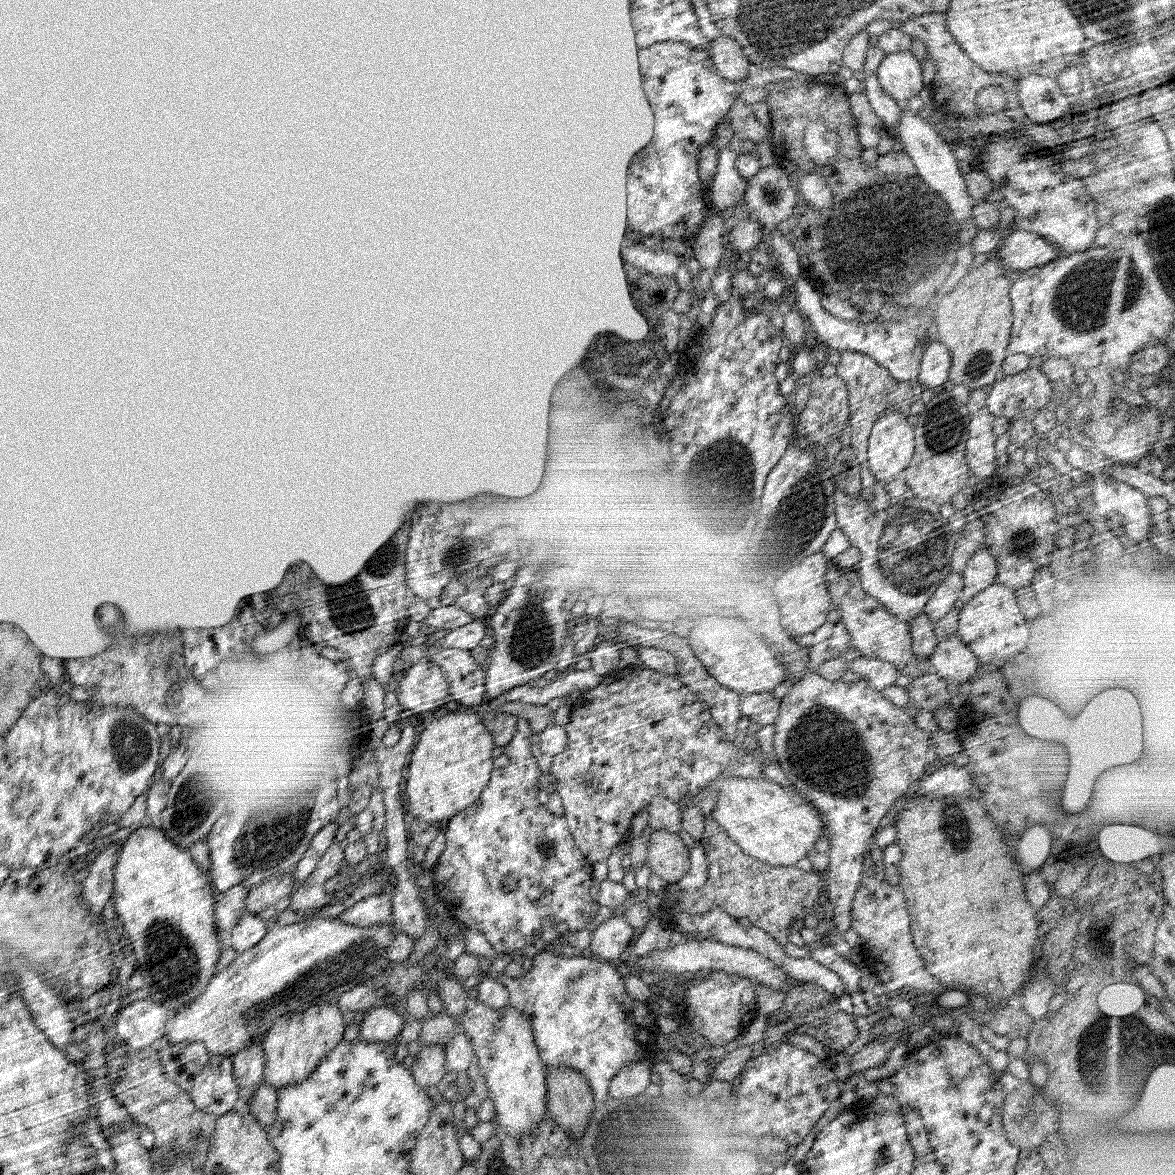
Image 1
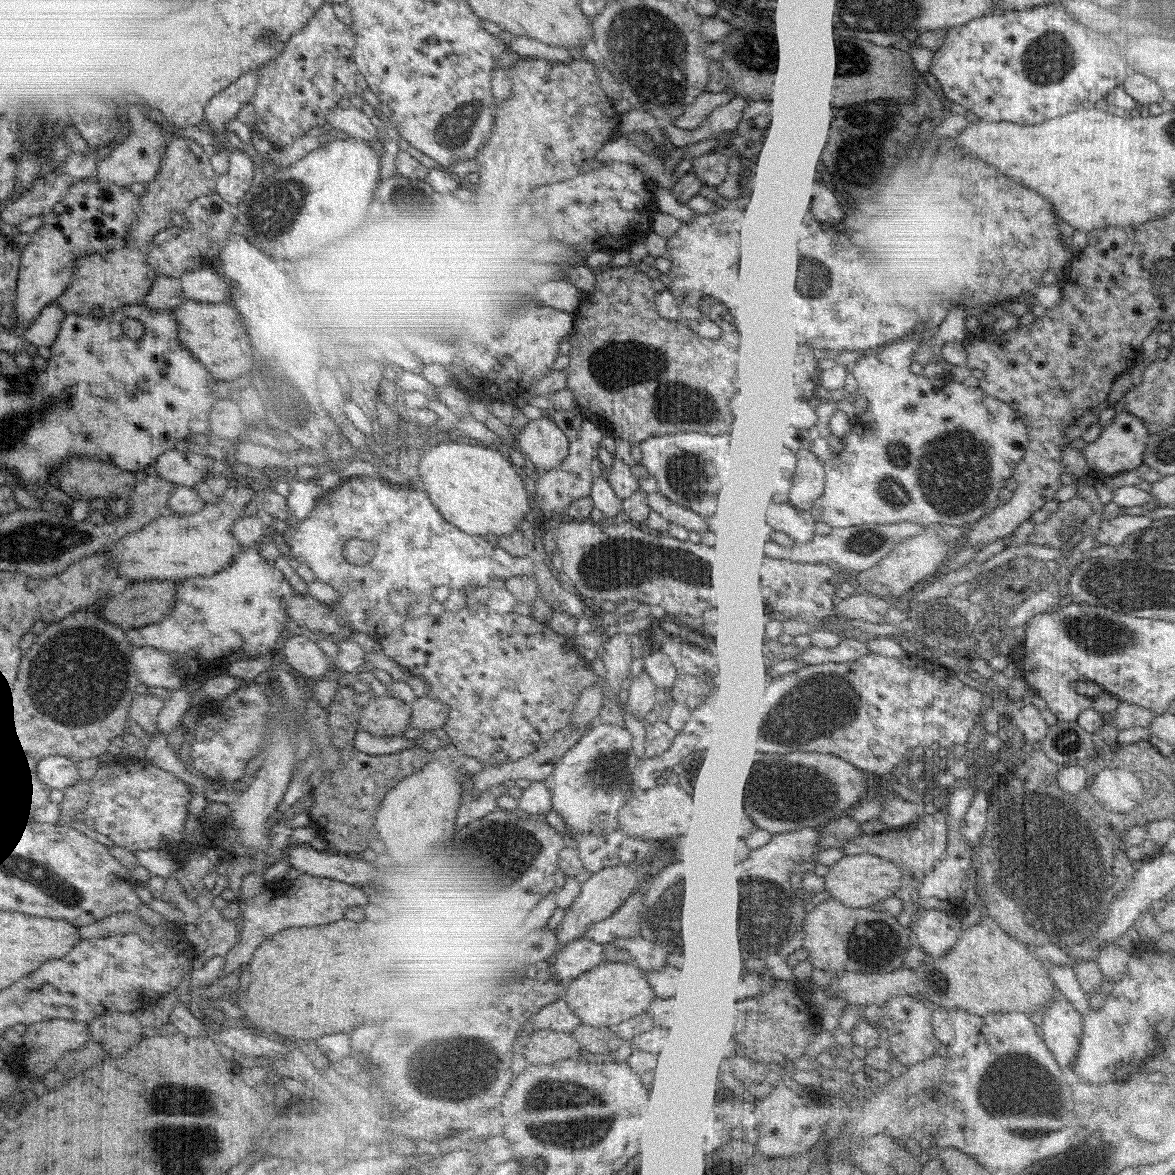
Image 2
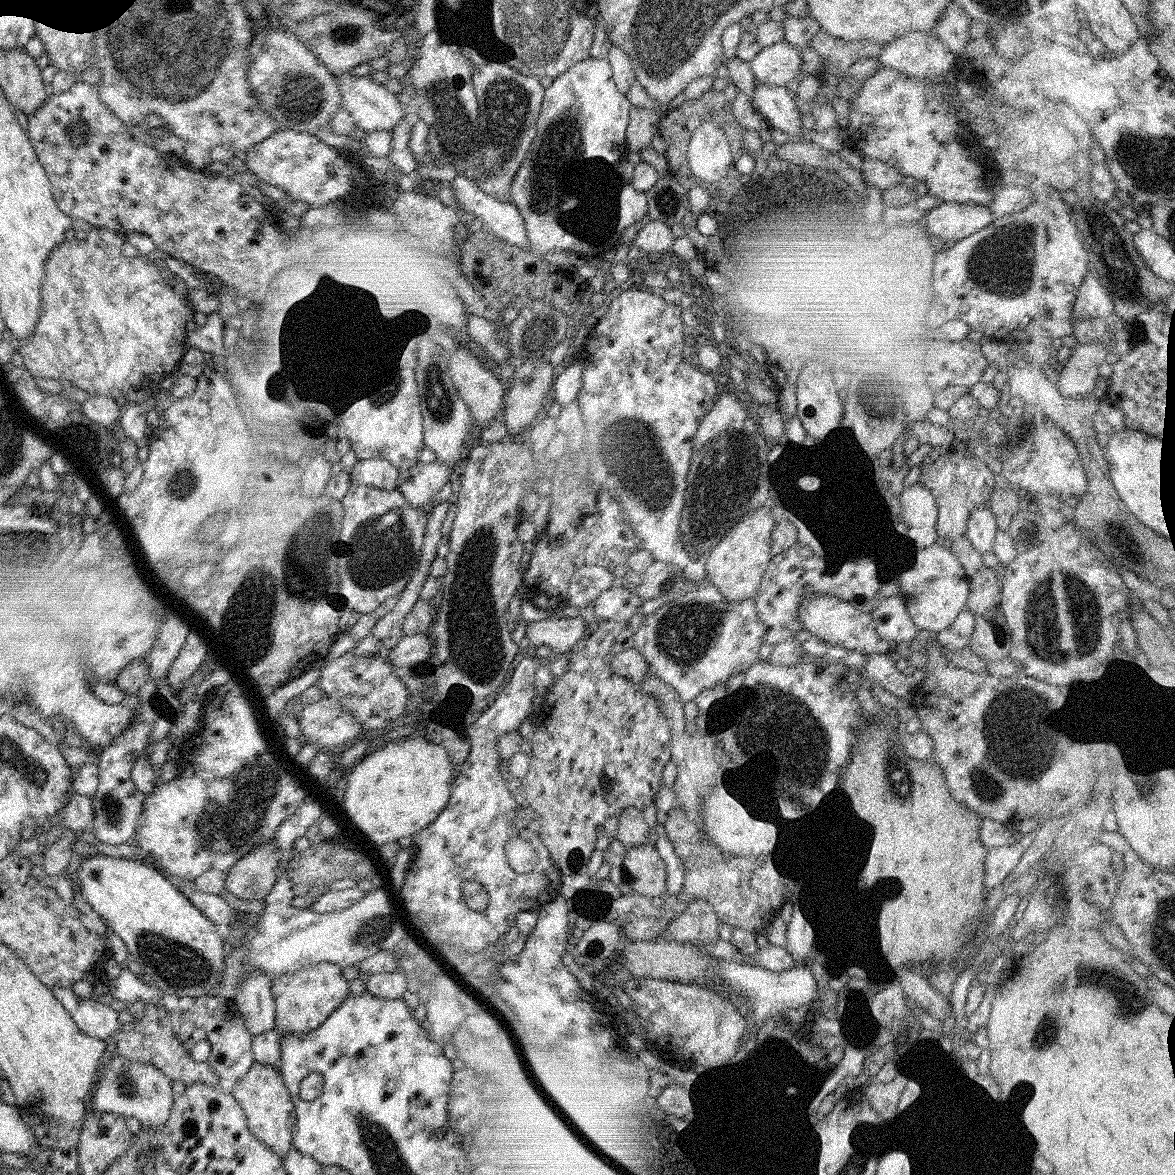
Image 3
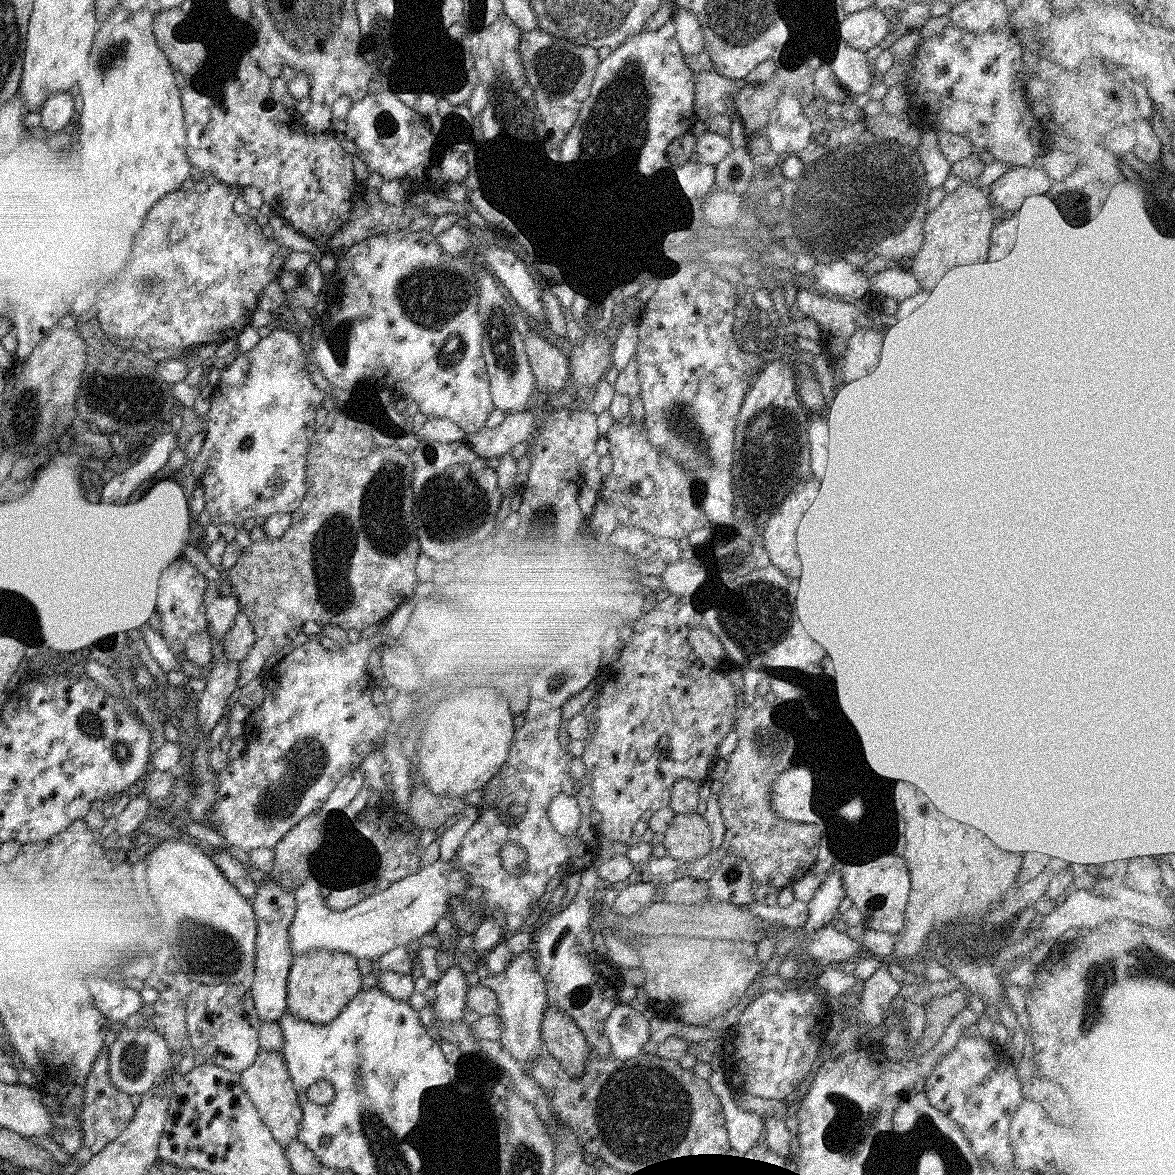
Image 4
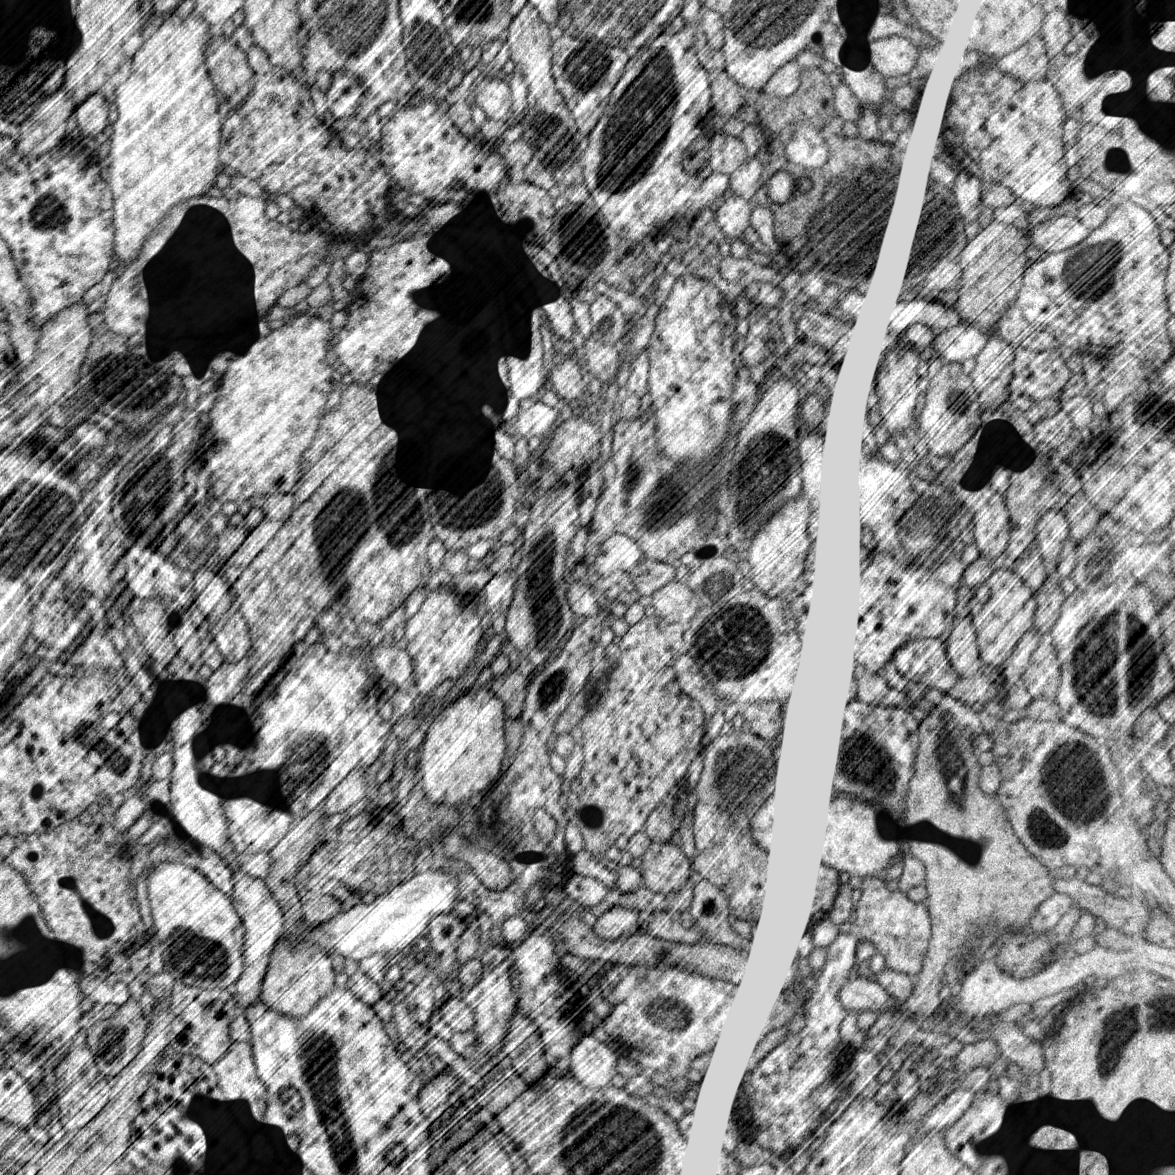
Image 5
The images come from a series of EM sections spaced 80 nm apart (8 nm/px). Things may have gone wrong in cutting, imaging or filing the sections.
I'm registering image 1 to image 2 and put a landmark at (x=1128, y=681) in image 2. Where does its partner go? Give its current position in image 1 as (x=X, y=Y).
(x=700, y=116)

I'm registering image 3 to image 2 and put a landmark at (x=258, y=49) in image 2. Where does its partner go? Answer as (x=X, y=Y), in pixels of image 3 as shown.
(x=12, y=976)

